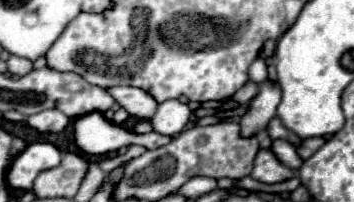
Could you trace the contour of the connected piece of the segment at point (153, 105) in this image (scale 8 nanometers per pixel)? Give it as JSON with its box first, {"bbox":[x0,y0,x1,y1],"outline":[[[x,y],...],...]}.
{"bbox":[107,86,157,120],"outline":[[[113,86],[107,88],[107,92],[115,98],[115,102],[125,108],[131,116],[139,120],[151,120],[157,112],[157,102],[151,94],[147,94],[141,88],[135,86]]]}

